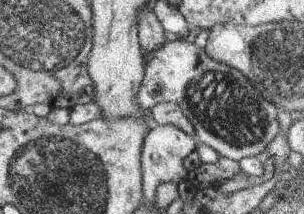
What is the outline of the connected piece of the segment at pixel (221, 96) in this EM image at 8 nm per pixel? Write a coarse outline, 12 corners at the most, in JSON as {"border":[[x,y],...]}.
{"border":[[168,37],[134,103],[175,103],[195,139],[236,162],[277,135],[264,84]]}

